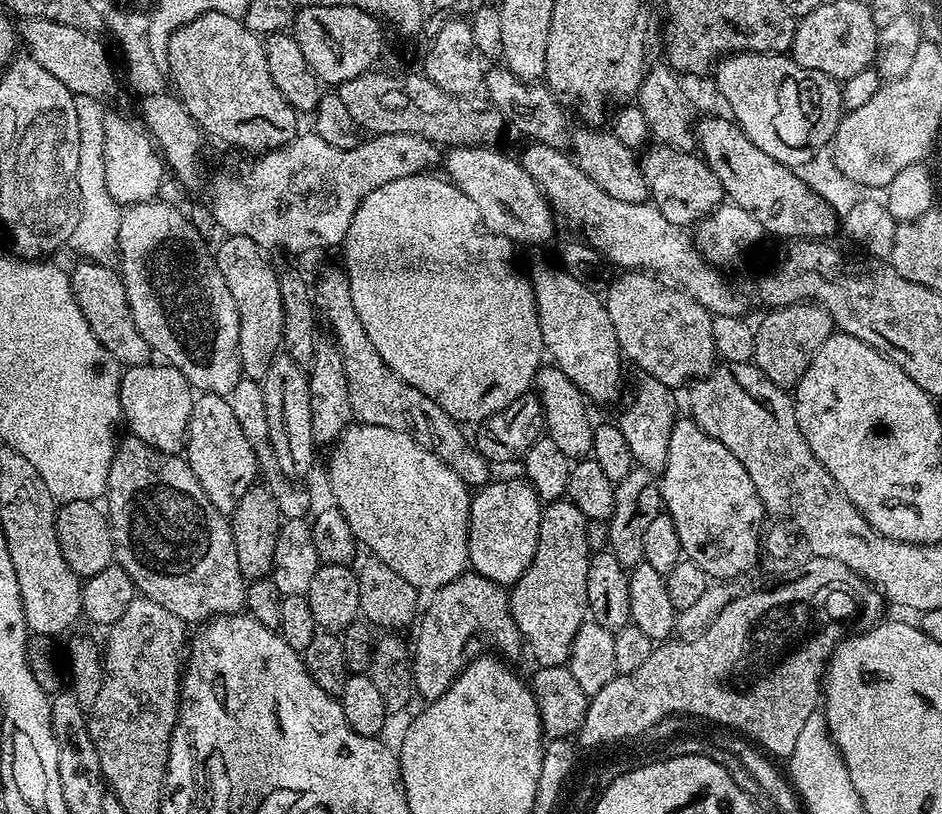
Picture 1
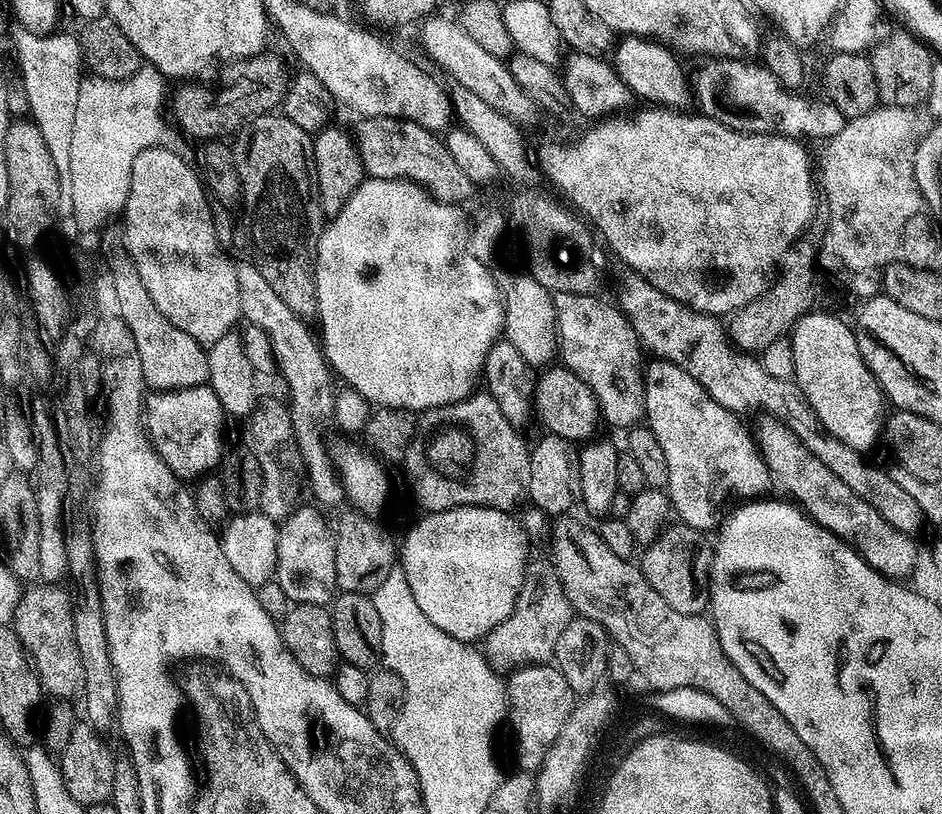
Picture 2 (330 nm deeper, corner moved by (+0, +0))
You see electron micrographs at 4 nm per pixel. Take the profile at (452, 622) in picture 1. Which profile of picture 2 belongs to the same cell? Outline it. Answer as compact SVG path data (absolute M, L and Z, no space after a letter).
M529 563L524 569L524 584L520 587L515 610L483 637L482 651L489 666L500 674L526 668L529 664L549 663L556 655L558 637L573 619L574 609L566 598L555 564Z

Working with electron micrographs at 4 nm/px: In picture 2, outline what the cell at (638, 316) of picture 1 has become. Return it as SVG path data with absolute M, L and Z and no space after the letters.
M764 418L764 421L754 428L754 439L759 447L760 457L764 459L768 473L772 475L772 484L780 487L784 492L789 492L789 494L784 494L799 505L808 519L830 530L832 535L844 541L845 544L851 544L874 571L887 576L889 580L907 581L907 576L916 568L917 541L913 537L902 534L902 530L894 530L894 526L890 526L890 522L886 522L886 518L882 518L882 514L878 514L878 510L870 506L870 502L858 498L858 494L854 494L854 490L850 490L846 482L839 480L823 462L818 462L818 458L814 458L814 454L810 454L810 450L802 446L798 434L794 434L794 430L787 428L782 421L775 418Z

